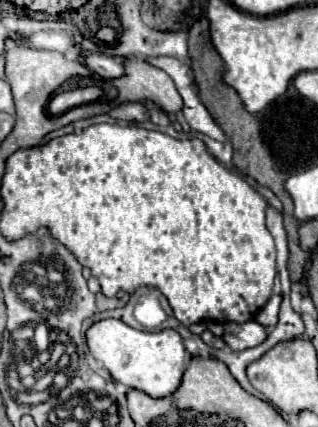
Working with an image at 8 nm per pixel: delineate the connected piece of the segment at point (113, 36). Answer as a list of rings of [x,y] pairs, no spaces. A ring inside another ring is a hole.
[[[102,26],[96,32],[96,40],[102,42],[104,46],[116,46],[116,42],[118,42],[118,30],[110,28],[110,26]]]

